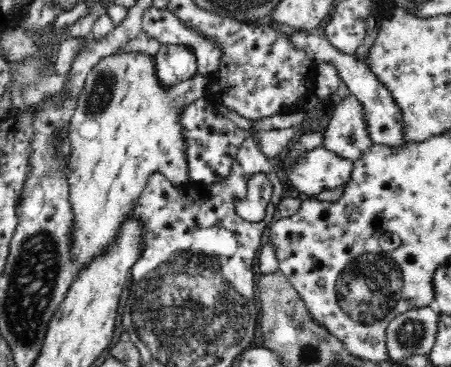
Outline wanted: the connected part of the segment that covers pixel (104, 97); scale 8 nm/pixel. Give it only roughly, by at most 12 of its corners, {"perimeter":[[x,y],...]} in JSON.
{"perimeter":[[149,55],[101,58],[66,129],[73,273],[105,255],[149,177],[189,176]]}

